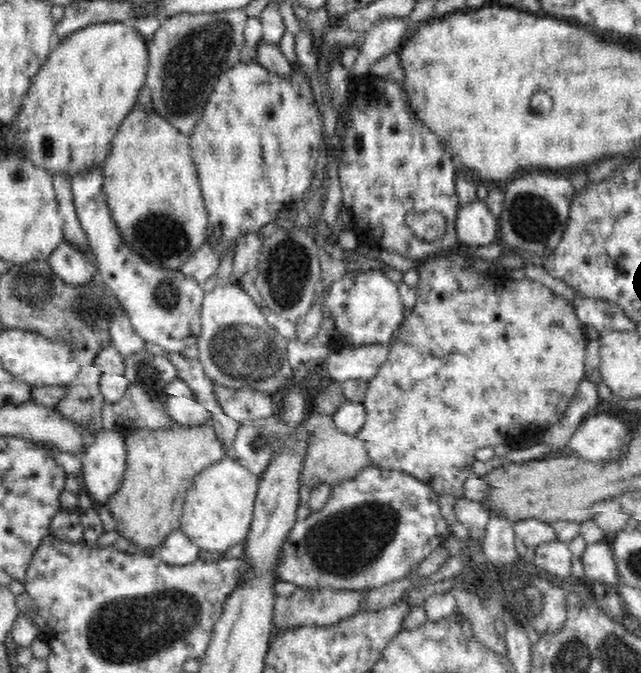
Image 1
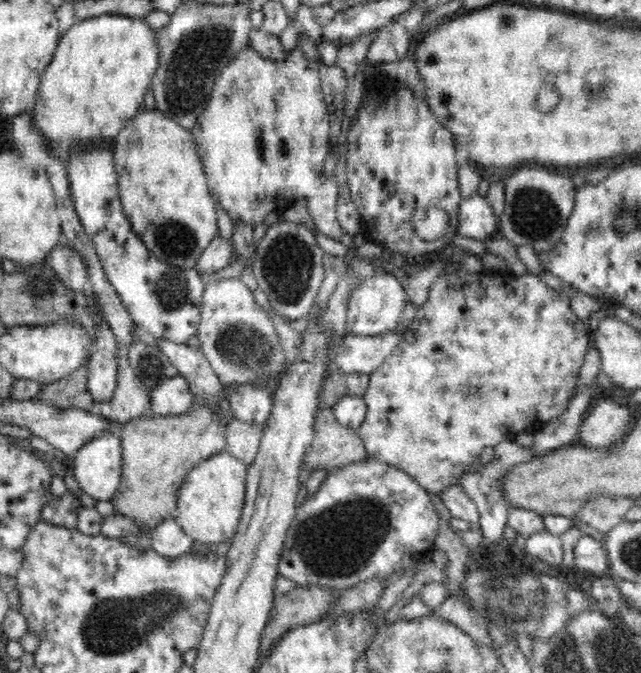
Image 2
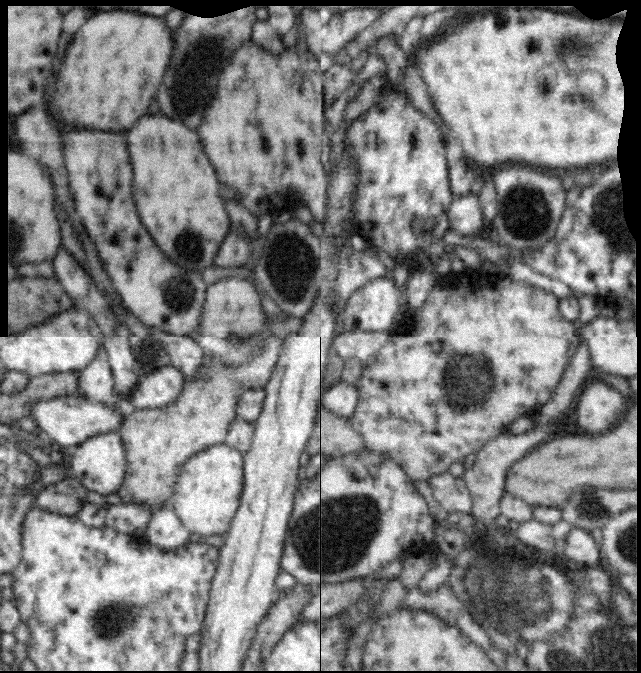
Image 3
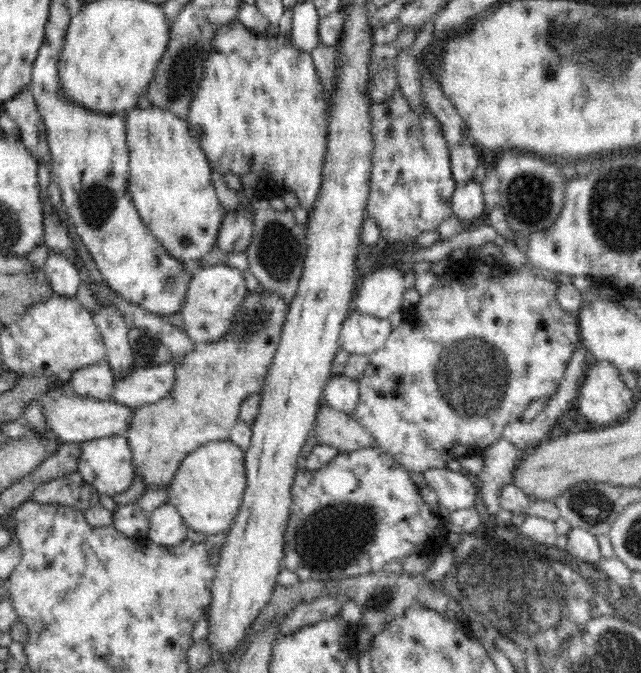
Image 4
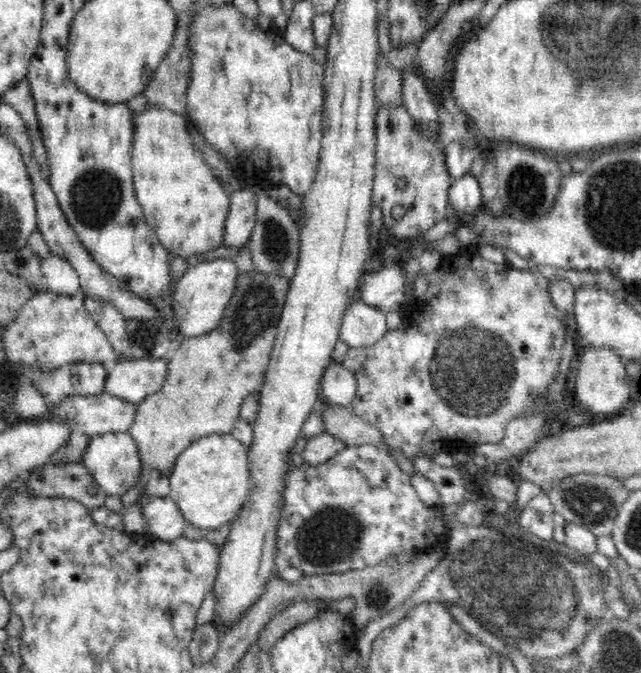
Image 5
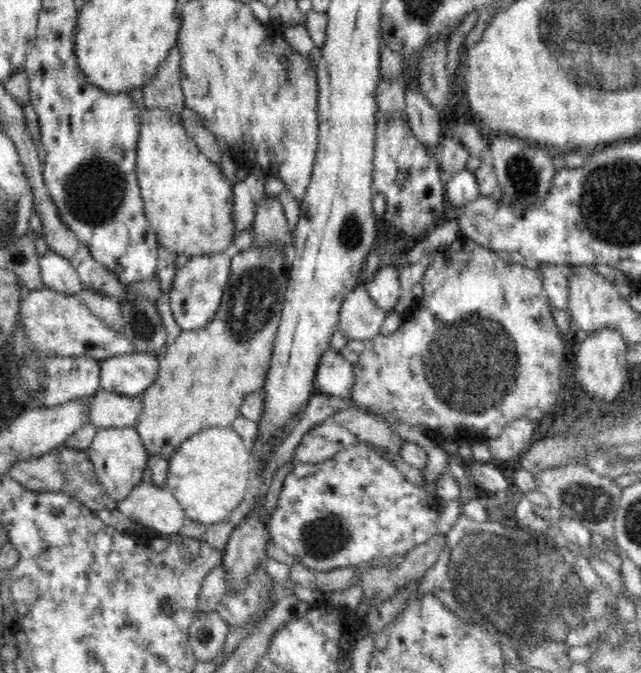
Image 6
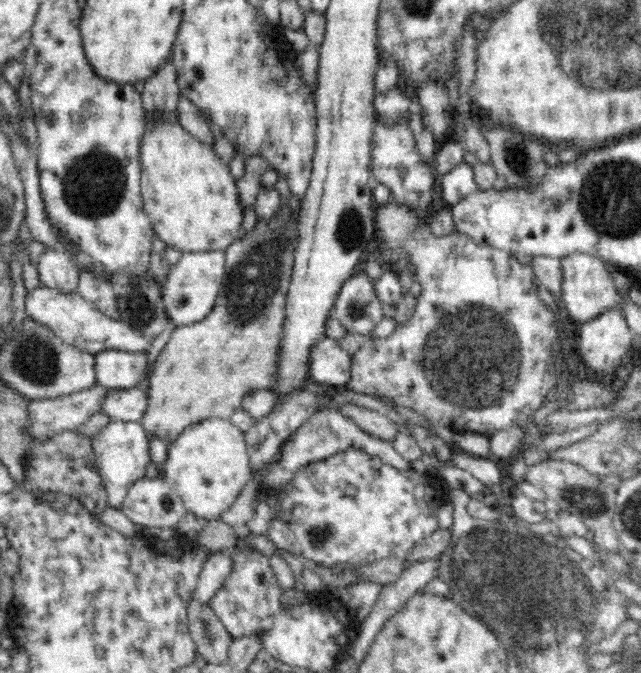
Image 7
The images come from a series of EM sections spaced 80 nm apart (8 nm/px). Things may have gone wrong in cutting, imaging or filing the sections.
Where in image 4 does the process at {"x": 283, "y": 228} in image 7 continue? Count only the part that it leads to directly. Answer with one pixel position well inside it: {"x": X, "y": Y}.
{"x": 209, "y": 385}

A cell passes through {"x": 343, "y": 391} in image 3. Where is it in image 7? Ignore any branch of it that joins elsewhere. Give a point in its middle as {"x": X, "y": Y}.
{"x": 330, "y": 363}

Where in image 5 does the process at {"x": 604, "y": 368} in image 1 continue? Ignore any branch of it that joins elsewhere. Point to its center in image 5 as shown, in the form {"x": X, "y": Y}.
{"x": 599, "y": 320}

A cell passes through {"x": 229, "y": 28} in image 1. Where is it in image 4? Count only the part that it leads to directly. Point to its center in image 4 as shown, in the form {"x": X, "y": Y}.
{"x": 216, "y": 4}

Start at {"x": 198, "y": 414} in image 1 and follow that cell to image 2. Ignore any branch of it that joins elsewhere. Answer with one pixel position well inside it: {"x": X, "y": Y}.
{"x": 173, "y": 396}

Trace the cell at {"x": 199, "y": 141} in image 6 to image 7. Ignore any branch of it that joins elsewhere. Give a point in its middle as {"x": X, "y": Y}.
{"x": 190, "y": 116}

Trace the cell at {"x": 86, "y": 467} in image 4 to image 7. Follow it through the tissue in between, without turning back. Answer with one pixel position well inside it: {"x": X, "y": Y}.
{"x": 122, "y": 451}

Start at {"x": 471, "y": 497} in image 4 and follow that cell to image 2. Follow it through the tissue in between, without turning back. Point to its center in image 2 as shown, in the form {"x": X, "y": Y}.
{"x": 461, "y": 507}

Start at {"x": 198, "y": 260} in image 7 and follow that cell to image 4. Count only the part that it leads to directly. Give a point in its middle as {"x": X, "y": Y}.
{"x": 215, "y": 293}

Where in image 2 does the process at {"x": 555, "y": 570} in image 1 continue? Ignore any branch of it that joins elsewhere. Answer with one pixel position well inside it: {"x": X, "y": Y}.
{"x": 545, "y": 546}

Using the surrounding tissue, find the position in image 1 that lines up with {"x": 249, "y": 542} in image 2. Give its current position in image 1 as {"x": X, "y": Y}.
{"x": 254, "y": 544}

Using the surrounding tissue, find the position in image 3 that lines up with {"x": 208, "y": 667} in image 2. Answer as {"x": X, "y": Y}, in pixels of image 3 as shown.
{"x": 207, "y": 664}

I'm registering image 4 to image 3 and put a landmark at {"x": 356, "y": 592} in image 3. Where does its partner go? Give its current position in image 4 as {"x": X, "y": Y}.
{"x": 361, "y": 595}

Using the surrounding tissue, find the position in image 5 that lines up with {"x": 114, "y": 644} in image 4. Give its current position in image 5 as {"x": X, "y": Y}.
{"x": 114, "y": 644}

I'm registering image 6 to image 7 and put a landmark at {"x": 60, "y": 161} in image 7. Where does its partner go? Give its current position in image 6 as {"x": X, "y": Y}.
{"x": 60, "y": 161}

